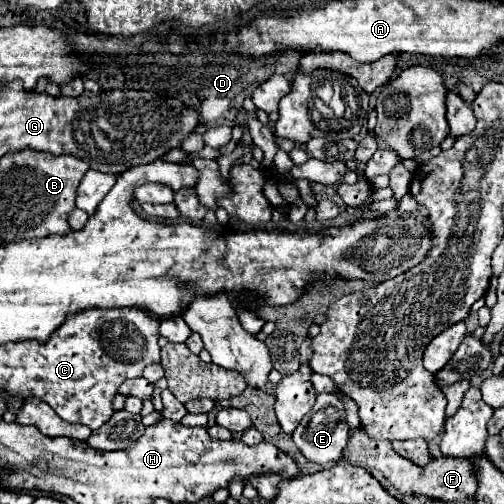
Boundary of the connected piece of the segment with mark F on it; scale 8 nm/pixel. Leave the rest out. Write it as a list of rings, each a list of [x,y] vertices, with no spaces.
[[[357,428],[351,434],[351,438],[343,450],[343,458],[349,460],[351,464],[357,464],[363,468],[377,468],[391,482],[391,486],[403,496],[417,494],[417,496],[437,498],[437,500],[445,500],[445,502],[467,502],[477,492],[475,464],[471,460],[467,460],[467,458],[431,458],[431,462],[425,468],[419,468],[411,460],[405,460],[403,456],[399,456],[393,450],[391,442],[369,440],[365,436],[365,432],[361,432],[361,428]]]

